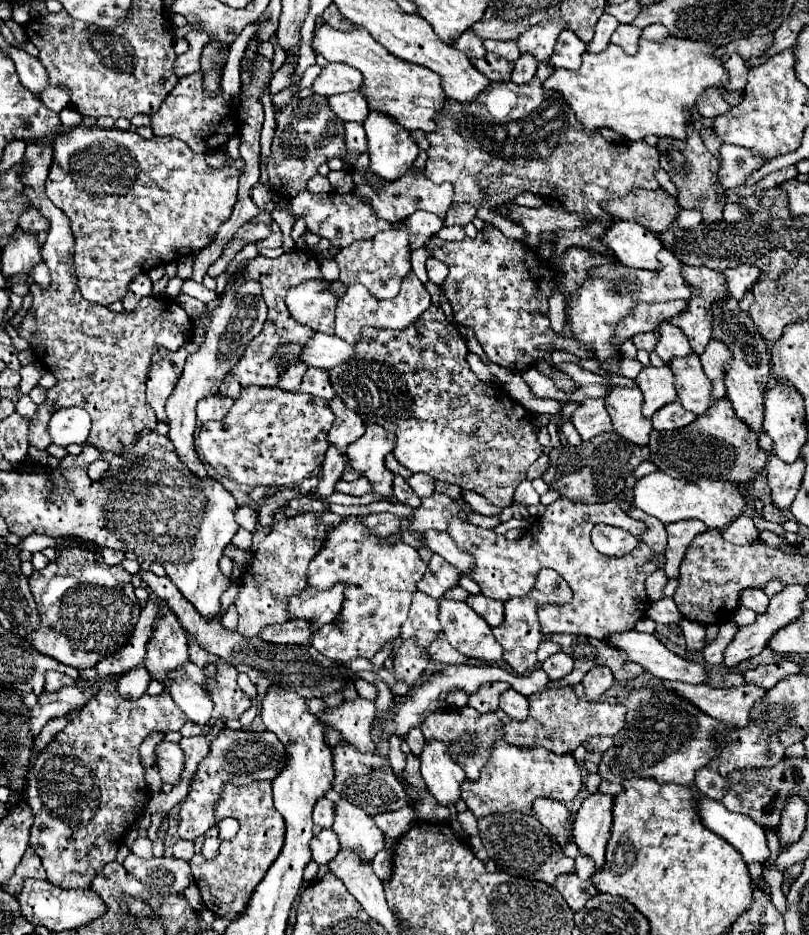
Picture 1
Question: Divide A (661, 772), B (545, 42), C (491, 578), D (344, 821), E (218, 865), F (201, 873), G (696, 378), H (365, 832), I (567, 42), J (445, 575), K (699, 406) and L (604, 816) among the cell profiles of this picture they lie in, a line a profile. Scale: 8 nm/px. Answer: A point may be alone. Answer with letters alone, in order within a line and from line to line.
A
B
C
D H
E F
G K
I
J
L

